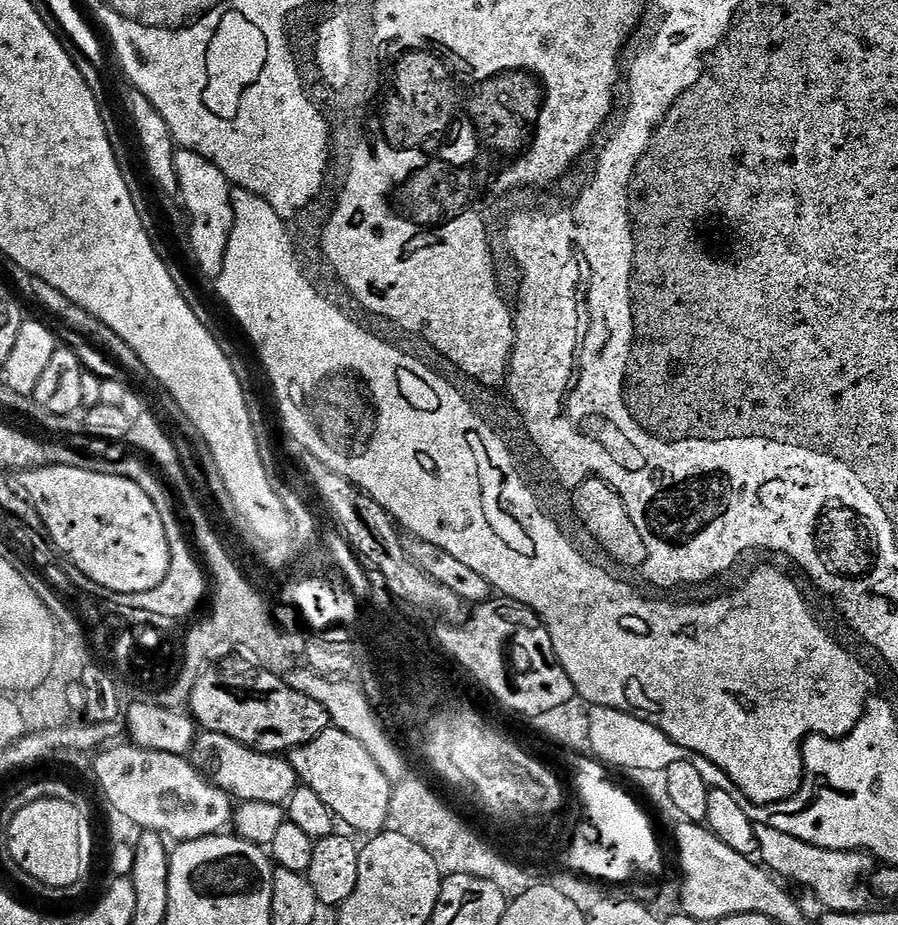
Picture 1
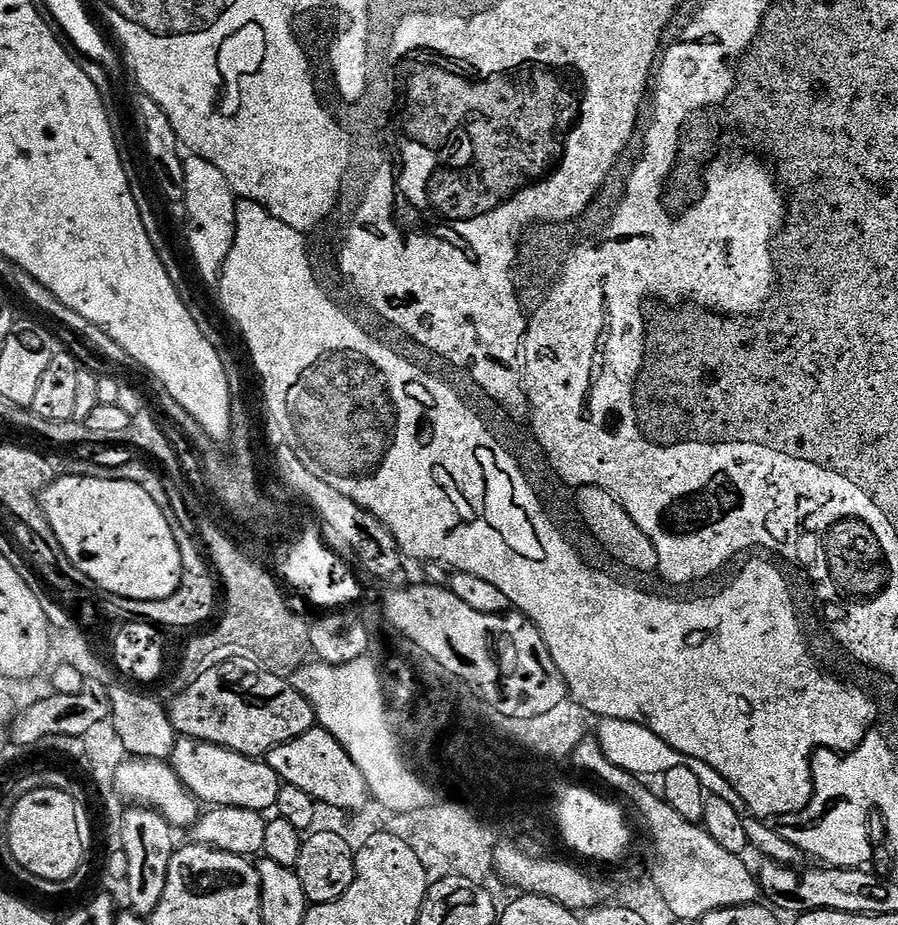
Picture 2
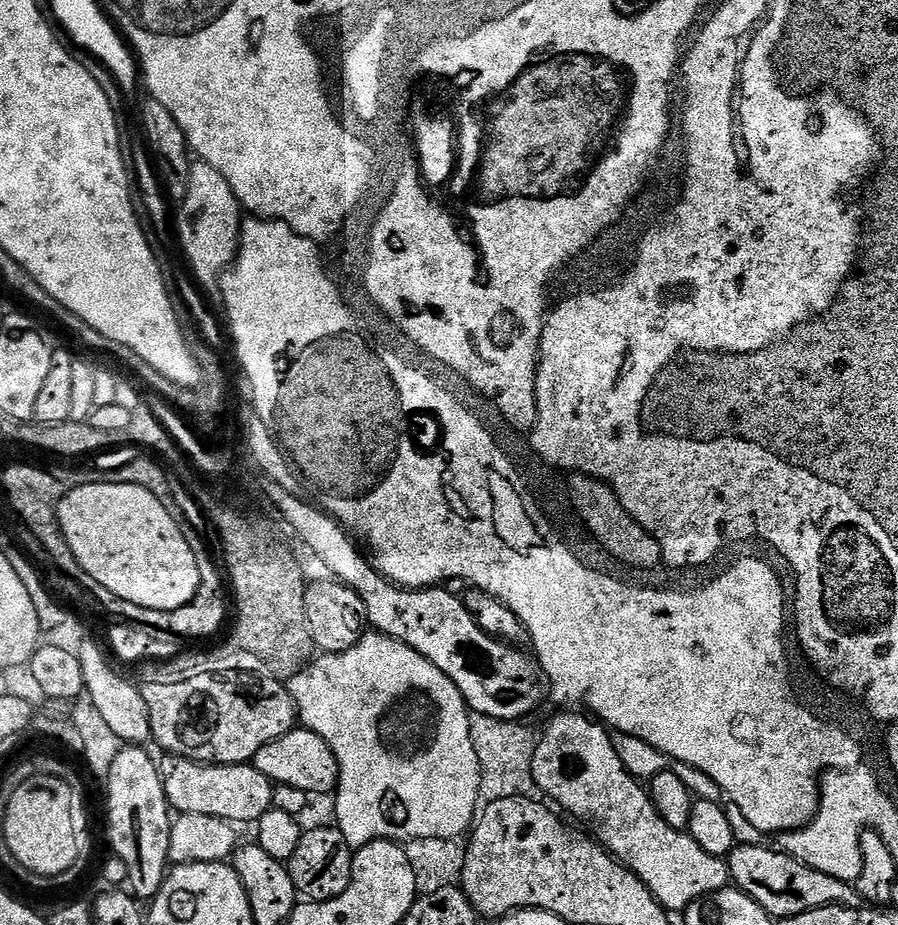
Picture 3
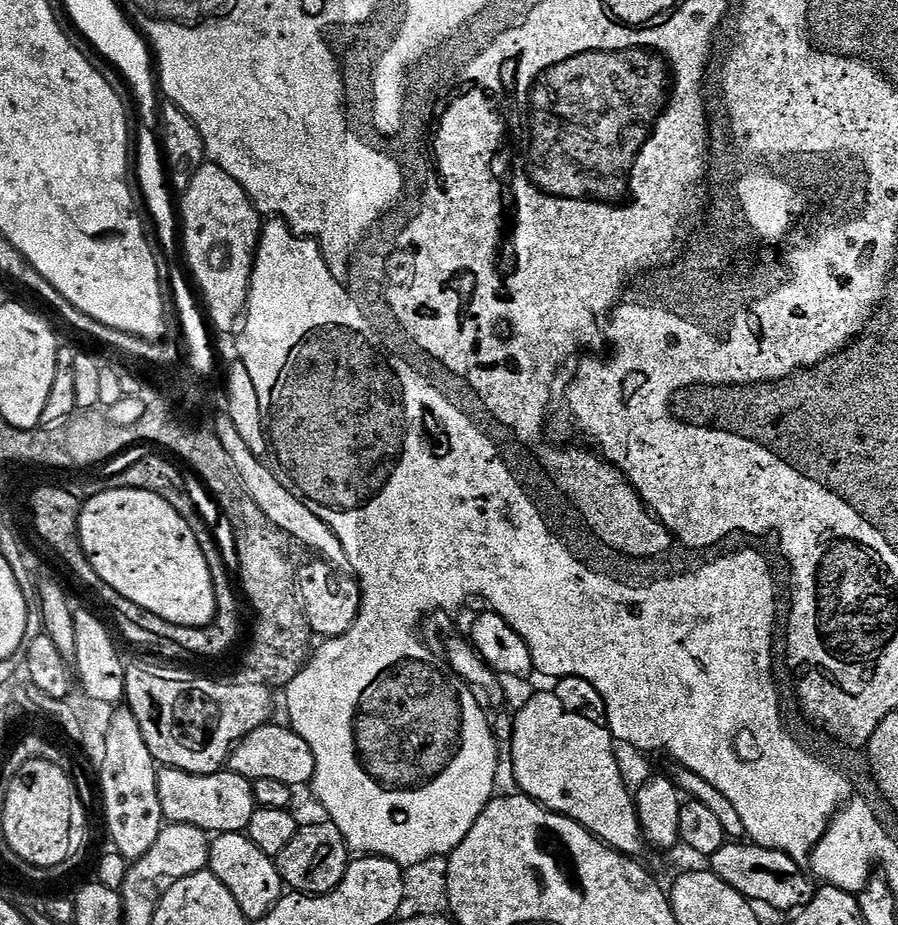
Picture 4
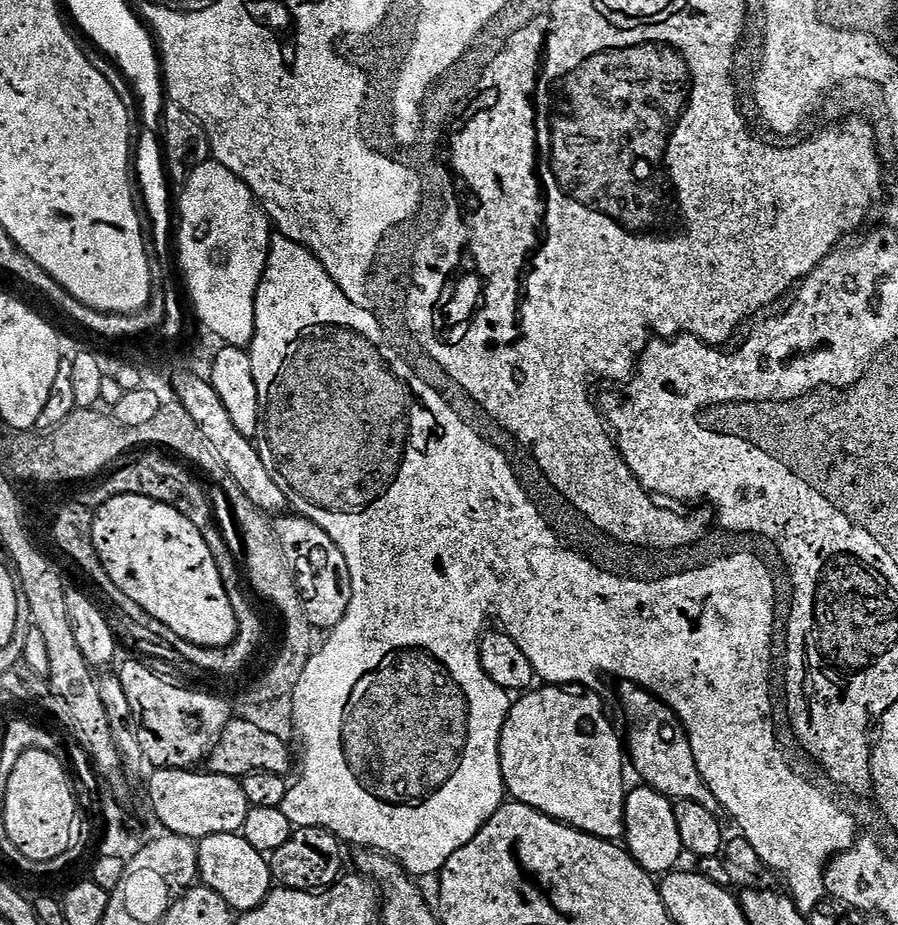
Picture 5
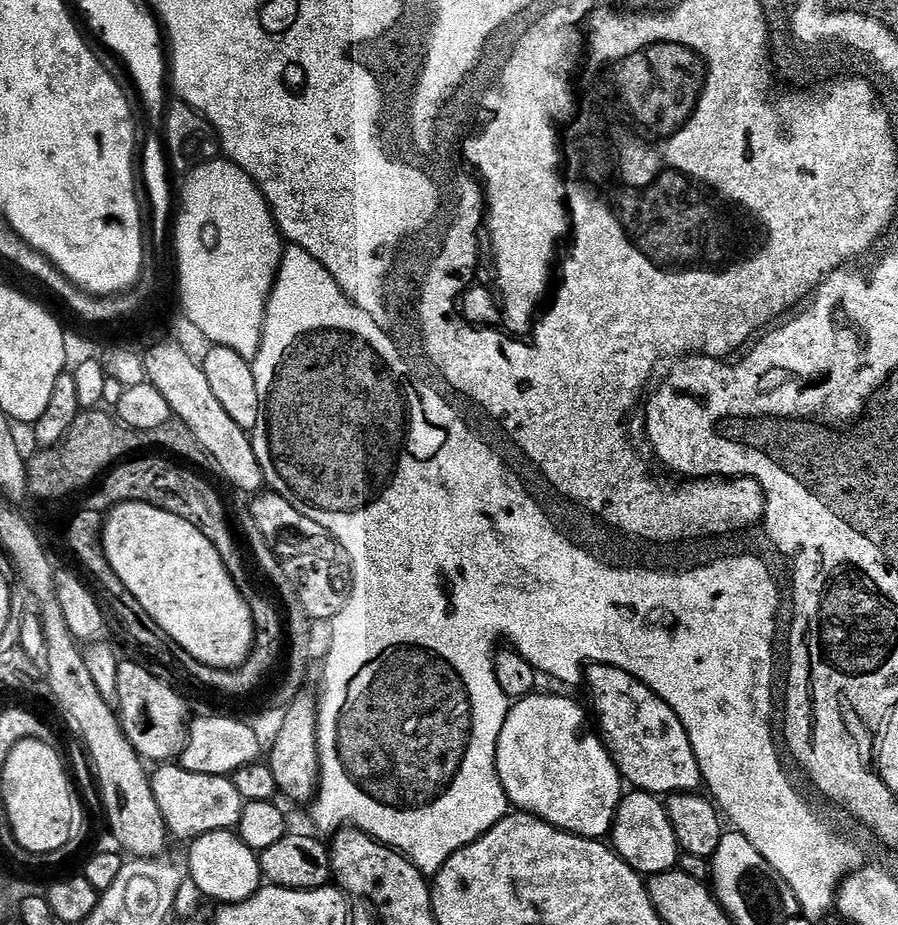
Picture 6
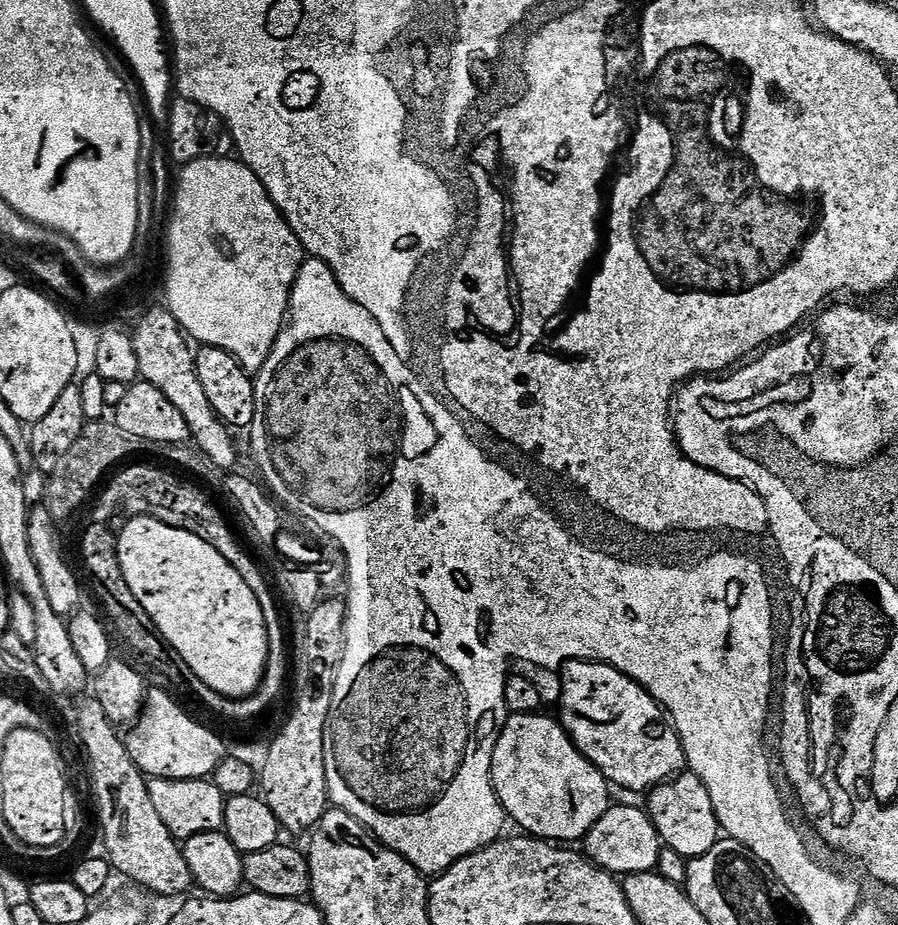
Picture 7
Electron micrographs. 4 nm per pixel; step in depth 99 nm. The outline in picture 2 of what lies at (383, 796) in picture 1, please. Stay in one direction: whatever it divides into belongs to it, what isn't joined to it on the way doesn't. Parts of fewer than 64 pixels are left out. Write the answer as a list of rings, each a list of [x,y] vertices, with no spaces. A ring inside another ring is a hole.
[[[311,728],[290,742],[274,746],[266,753],[266,763],[270,770],[274,770],[274,774],[278,774],[281,782],[304,790],[316,803],[329,803],[330,806],[340,807],[347,814],[367,809],[370,793],[362,770],[358,770],[354,758],[350,758],[334,734],[325,728]]]

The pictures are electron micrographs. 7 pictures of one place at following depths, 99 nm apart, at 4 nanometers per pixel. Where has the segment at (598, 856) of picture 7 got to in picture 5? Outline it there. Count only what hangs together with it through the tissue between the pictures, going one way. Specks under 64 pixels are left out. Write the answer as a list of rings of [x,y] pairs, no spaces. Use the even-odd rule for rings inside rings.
[[[639,786],[624,797],[624,839],[628,853],[642,866],[644,872],[660,878],[673,871],[685,855],[682,838],[678,835],[676,804],[658,790]]]

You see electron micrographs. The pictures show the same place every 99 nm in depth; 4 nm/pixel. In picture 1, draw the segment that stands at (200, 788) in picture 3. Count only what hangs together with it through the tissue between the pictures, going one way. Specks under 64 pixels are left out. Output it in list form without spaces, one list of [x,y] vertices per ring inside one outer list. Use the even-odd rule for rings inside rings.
[[[201,731],[192,744],[190,759],[201,775],[207,776],[223,792],[240,802],[249,800],[283,805],[298,785],[296,771],[287,759],[271,752],[260,752],[257,748],[248,748],[234,738],[226,738],[226,734]]]

